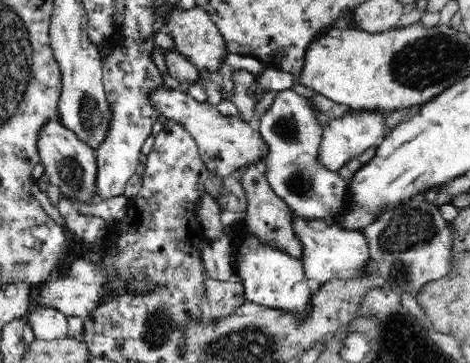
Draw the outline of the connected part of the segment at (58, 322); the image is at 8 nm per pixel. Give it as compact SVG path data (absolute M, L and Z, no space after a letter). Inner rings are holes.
M36 303L28 317L36 339L53 341L67 338L67 314L47 306L45 303Z

